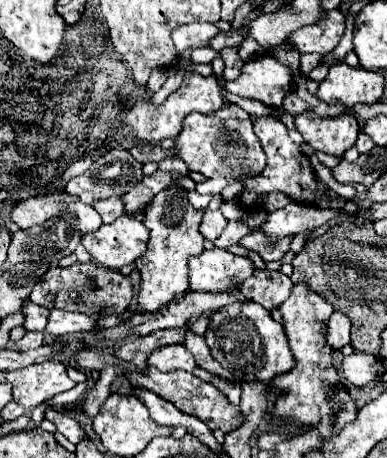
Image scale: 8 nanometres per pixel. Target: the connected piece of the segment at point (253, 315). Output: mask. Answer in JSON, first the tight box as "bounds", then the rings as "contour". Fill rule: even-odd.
{"bounds":[206,302,296,382],"contour":[[[256,302],[250,304],[230,304],[210,316],[210,326],[206,330],[206,342],[214,360],[218,360],[226,370],[234,374],[240,382],[272,382],[274,376],[290,372],[296,360],[290,352],[284,326],[272,320],[270,312]]]}

